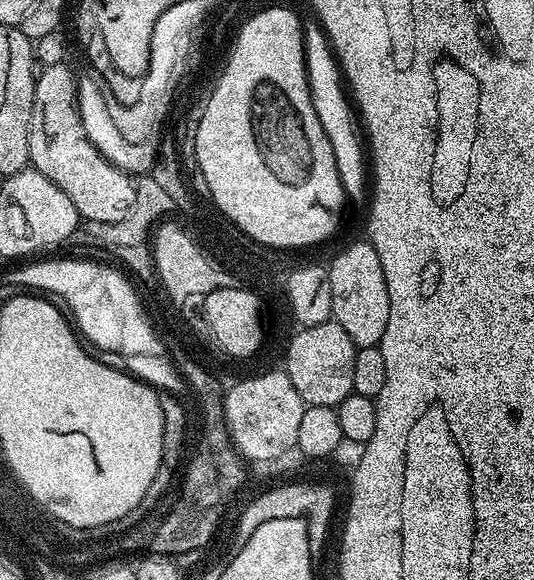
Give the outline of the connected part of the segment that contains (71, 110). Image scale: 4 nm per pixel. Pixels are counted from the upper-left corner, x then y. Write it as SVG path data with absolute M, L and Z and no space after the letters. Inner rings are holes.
M64 63L44 67L37 74L28 161L74 201L74 209L81 220L89 223L122 221L134 205L136 184L133 176L115 167L90 141L80 116L77 82L77 76L72 76L71 69Z

